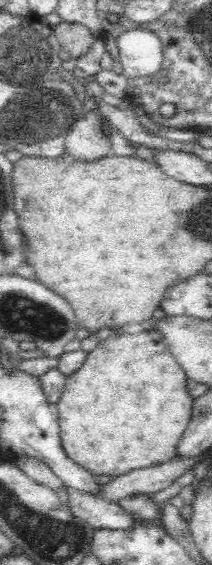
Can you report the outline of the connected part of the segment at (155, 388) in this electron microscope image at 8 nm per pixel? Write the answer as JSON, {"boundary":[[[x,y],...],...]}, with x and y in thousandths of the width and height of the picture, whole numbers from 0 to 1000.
{"boundary":[[[712,582],[708,586],[675,584],[670,588],[627,591],[575,588],[514,595],[505,600],[481,602],[439,619],[410,623],[406,635],[368,657],[316,664],[283,710],[269,713],[283,773],[302,798],[340,816],[420,830],[434,837],[453,841],[500,839],[524,844],[594,837],[594,834],[613,834],[613,830],[708,827],[792,816],[792,812],[835,805],[844,781],[873,759],[887,756],[906,735],[915,703],[887,696],[882,674],[887,667],[877,658],[849,650],[835,635],[807,625],[797,612],[778,609],[764,591],[731,582]]]}

